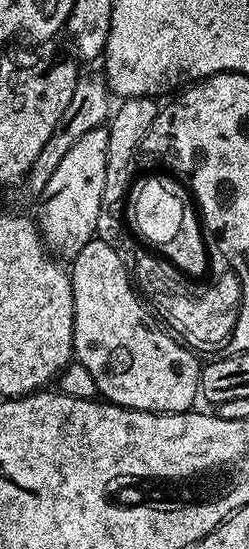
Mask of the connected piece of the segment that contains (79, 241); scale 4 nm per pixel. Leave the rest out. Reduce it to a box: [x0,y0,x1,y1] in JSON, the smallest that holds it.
[38,126,107,261]

